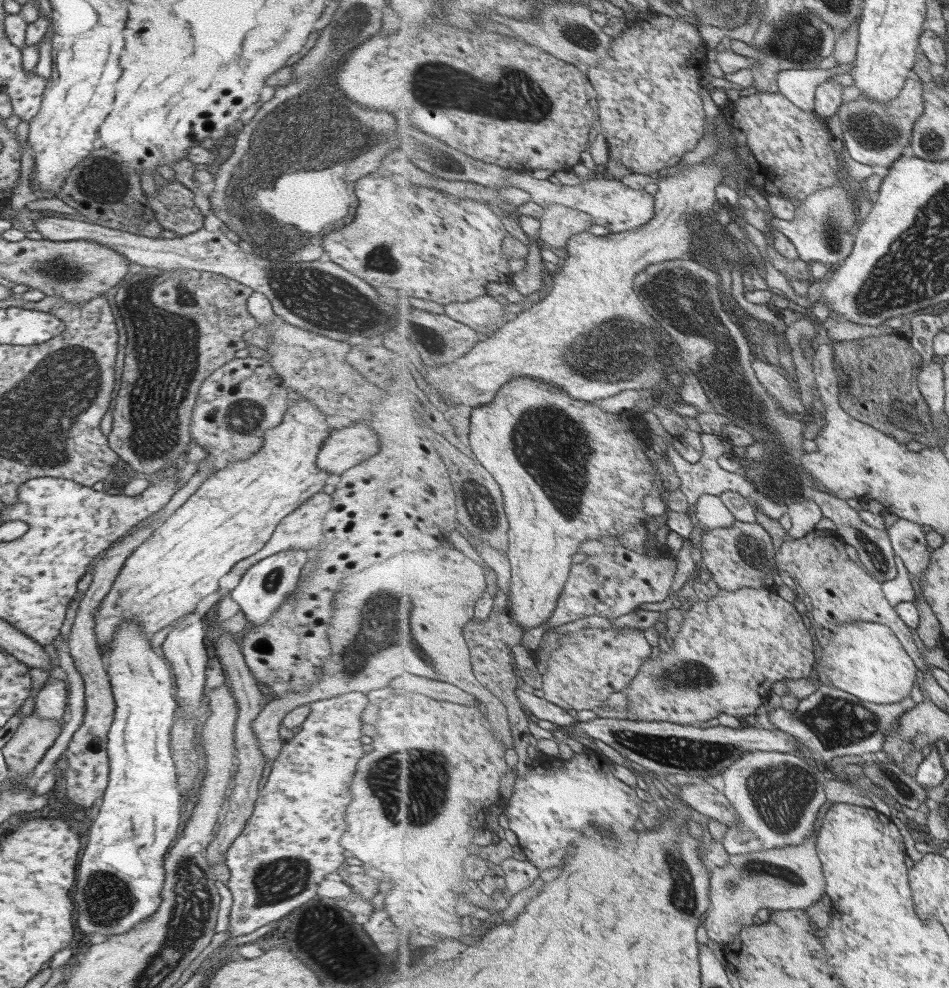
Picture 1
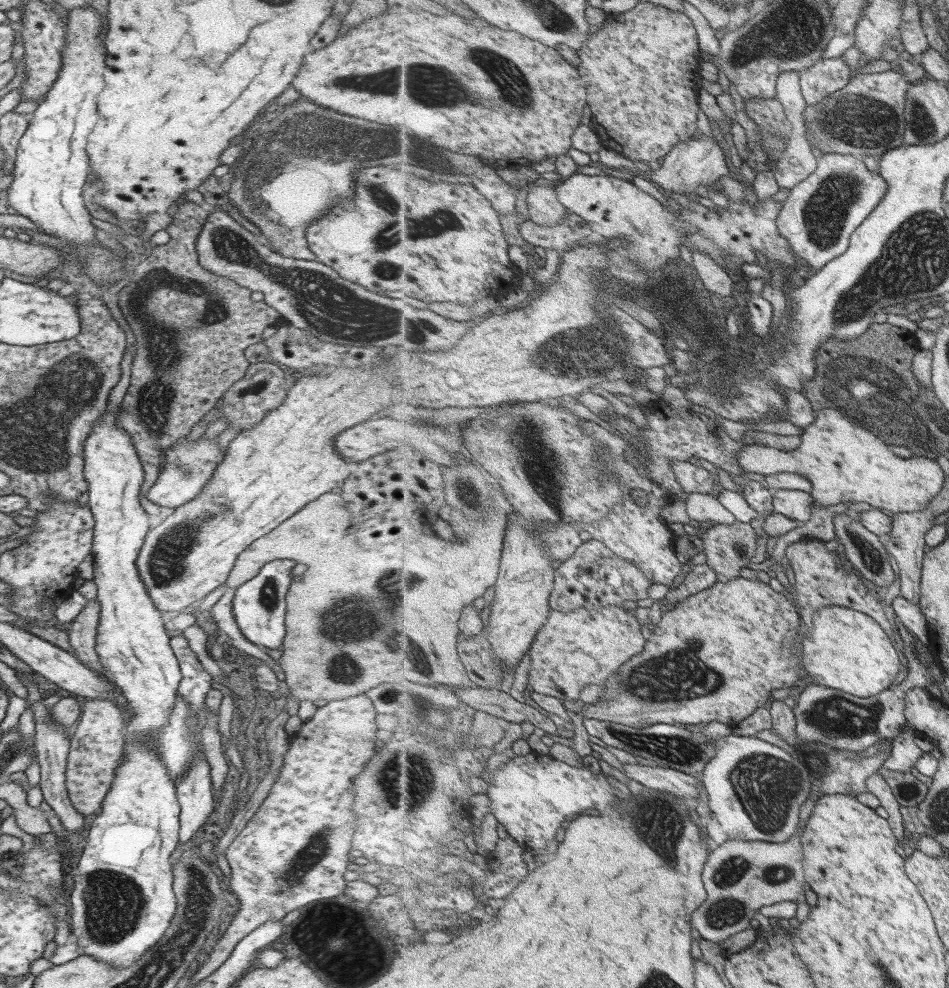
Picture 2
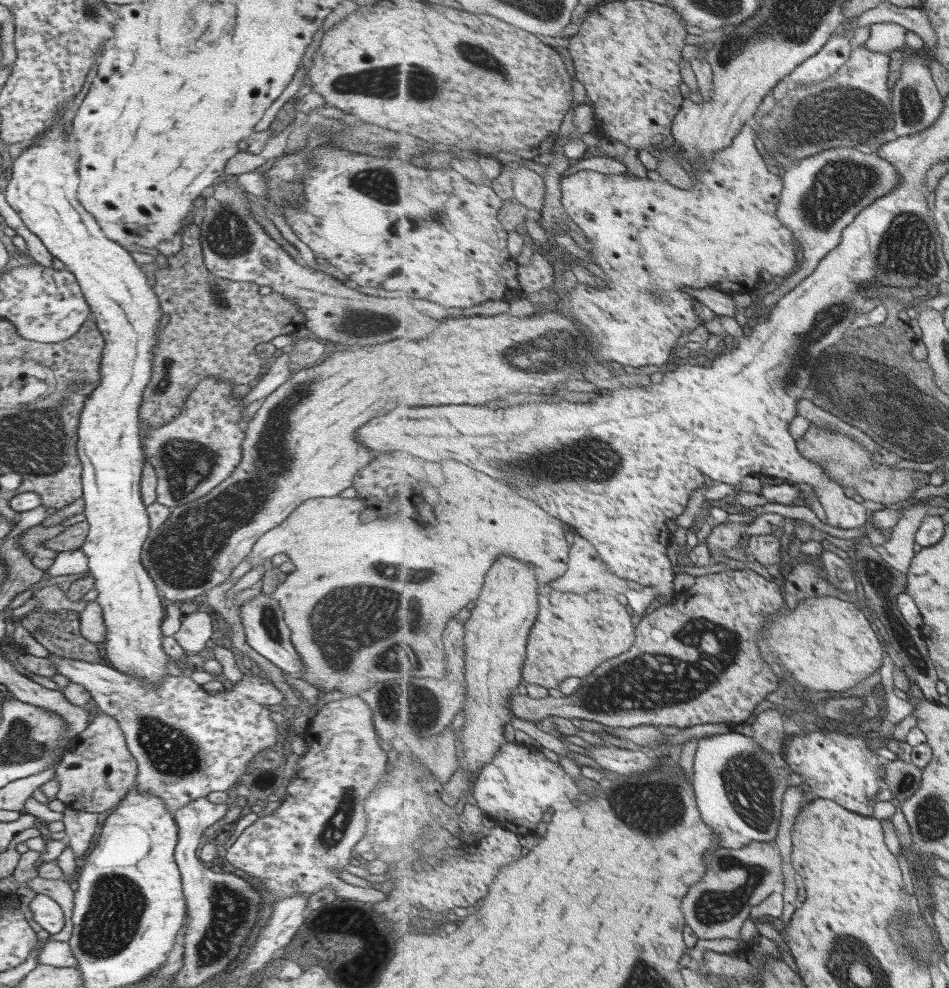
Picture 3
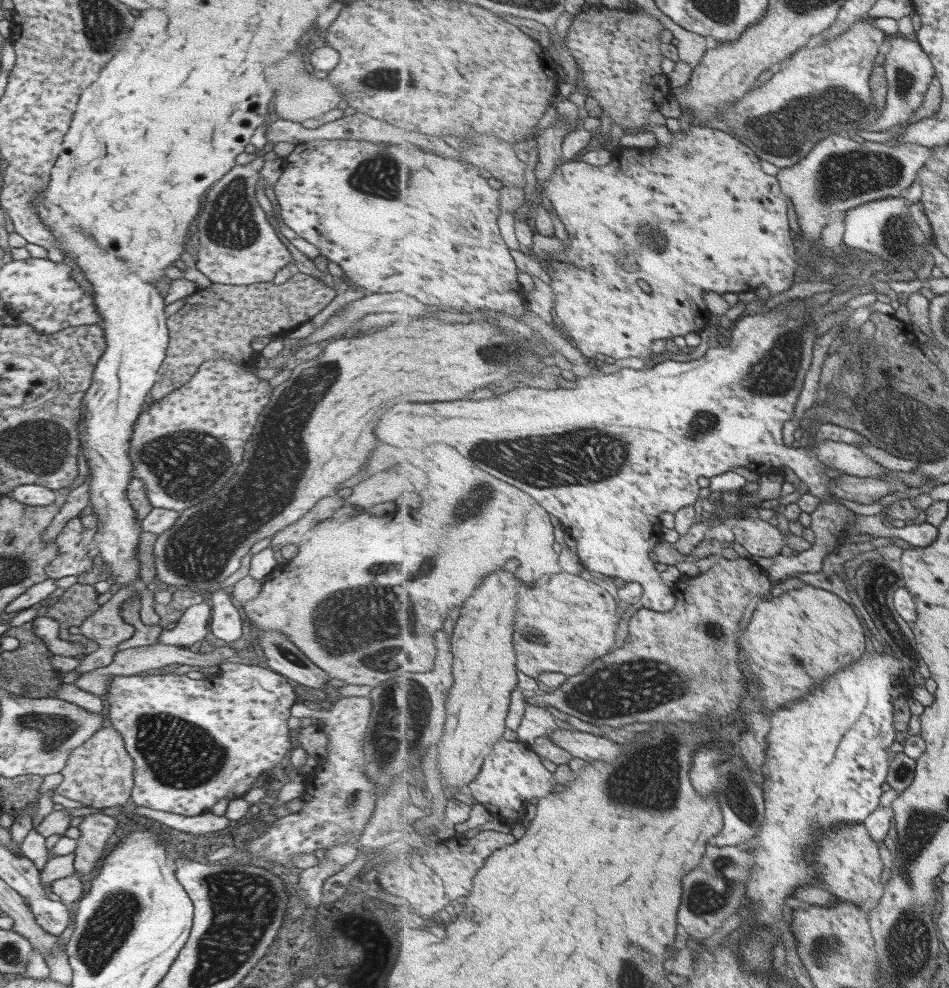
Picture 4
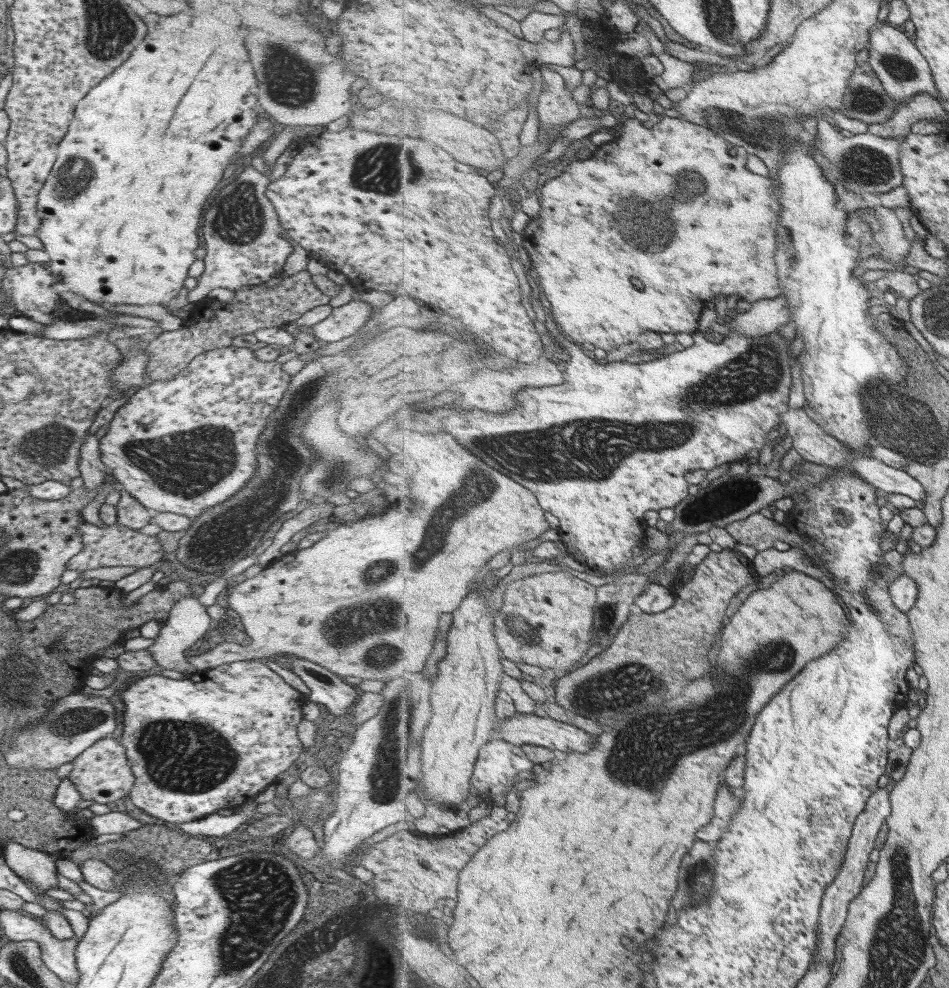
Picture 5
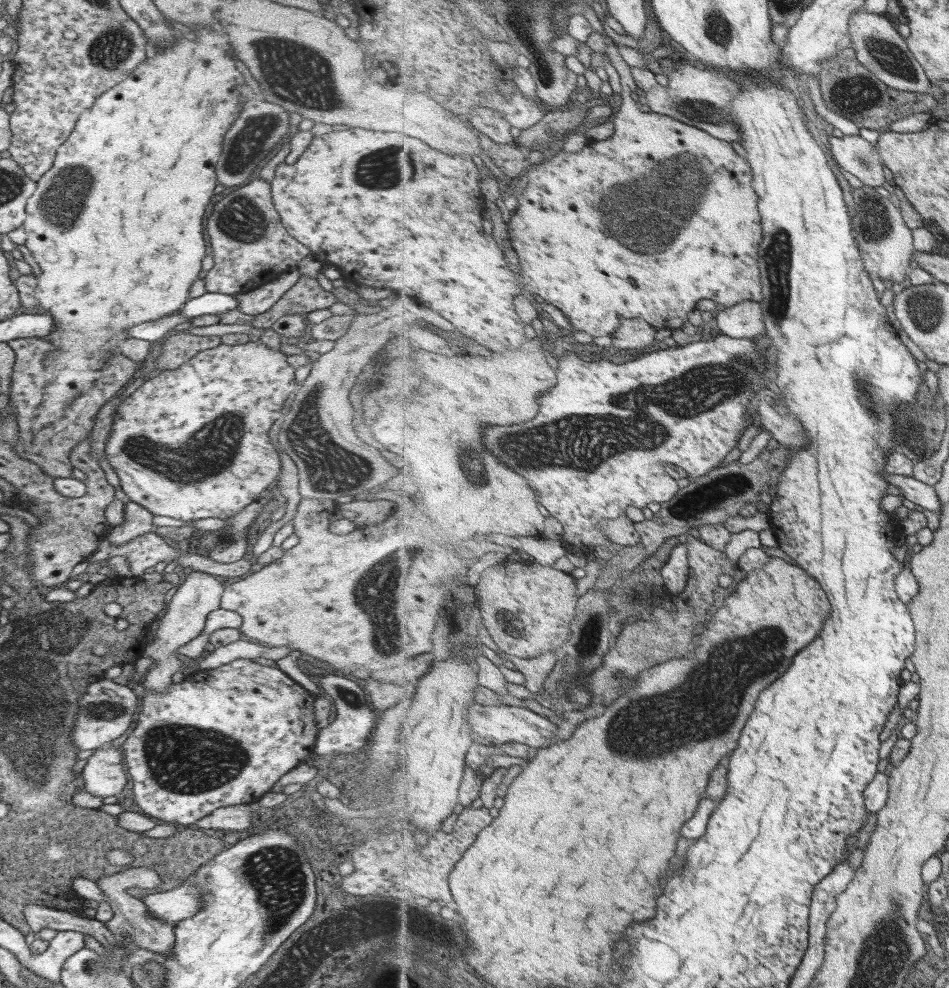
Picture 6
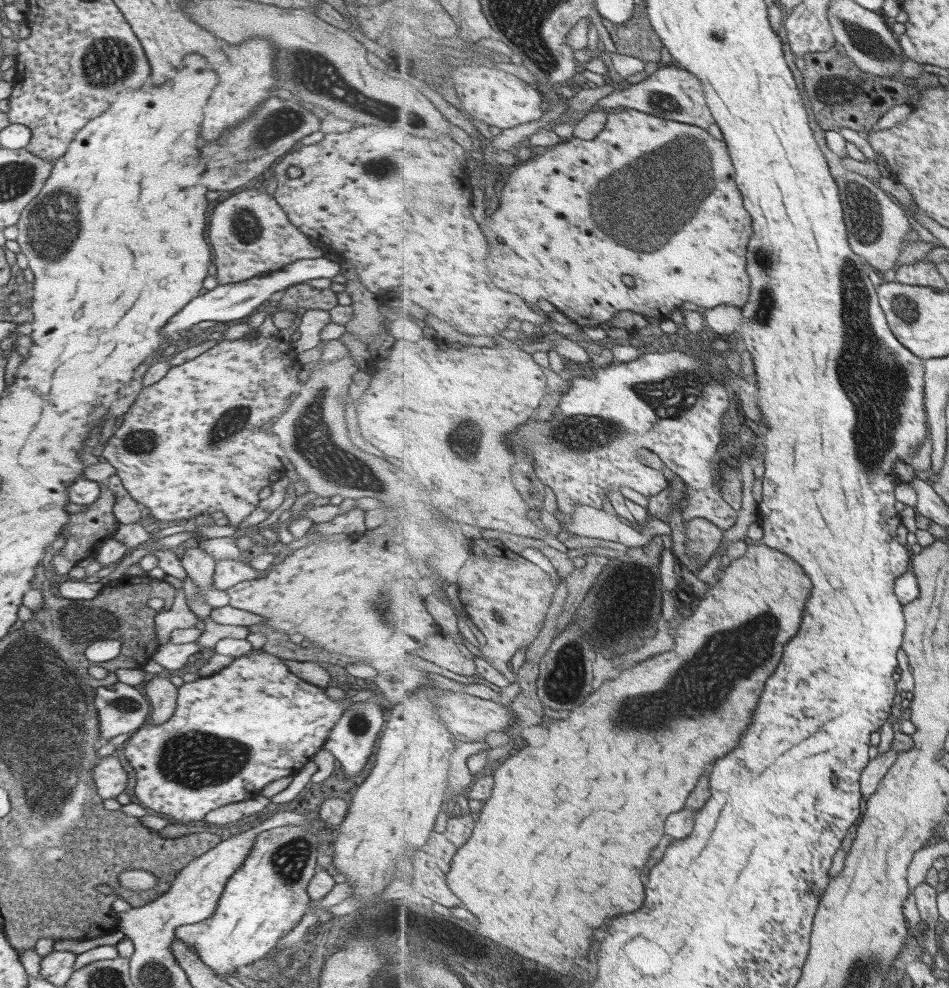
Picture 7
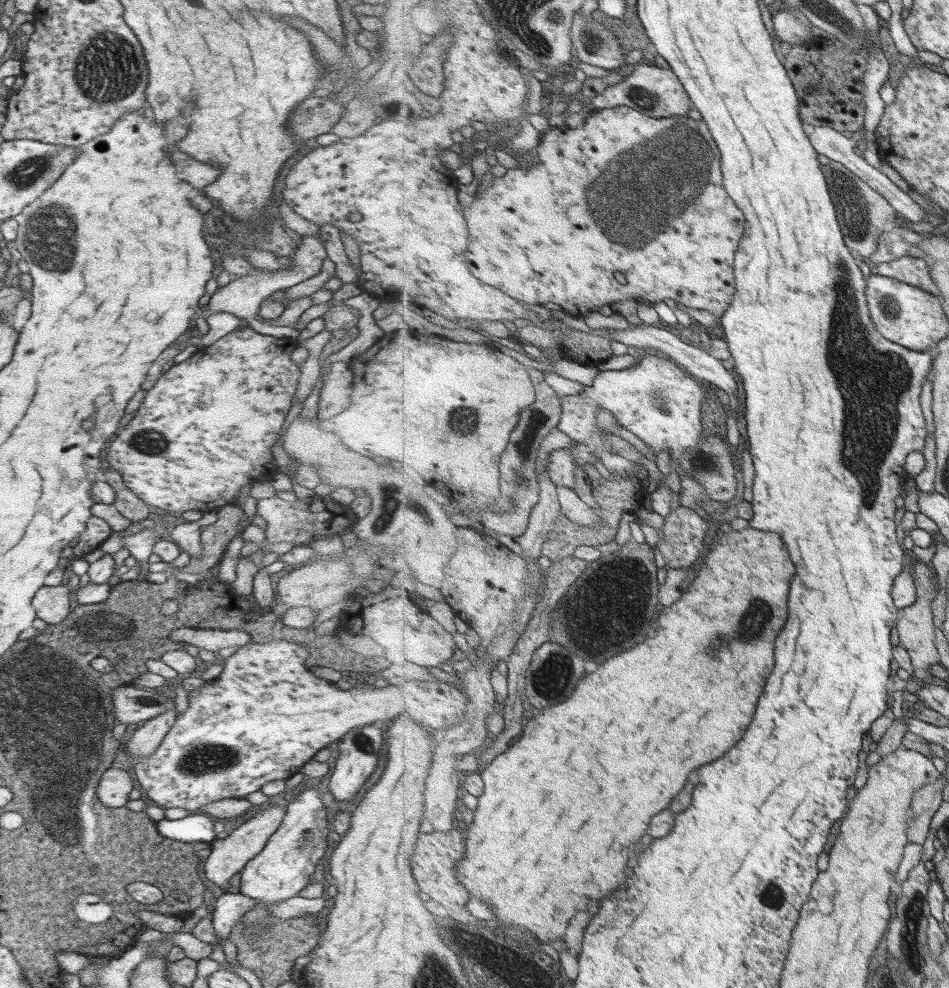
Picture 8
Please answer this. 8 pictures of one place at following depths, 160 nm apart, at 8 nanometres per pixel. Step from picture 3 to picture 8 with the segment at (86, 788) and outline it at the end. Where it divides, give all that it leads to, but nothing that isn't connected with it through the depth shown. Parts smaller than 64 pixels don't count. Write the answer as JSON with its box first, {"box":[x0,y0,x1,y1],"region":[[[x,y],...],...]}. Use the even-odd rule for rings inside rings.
{"box":[96,767,133,808],"region":[[[109,767],[102,772],[96,786],[96,797],[99,805],[119,808],[129,799],[133,782],[126,771]]]}

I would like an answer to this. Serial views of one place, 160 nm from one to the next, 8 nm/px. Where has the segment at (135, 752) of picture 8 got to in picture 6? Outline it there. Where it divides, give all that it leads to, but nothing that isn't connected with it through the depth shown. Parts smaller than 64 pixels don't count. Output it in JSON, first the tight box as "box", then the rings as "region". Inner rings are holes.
{"box":[141,569,222,693],"region":[[[187,569],[182,584],[176,589],[171,600],[169,600],[167,609],[159,617],[159,628],[157,628],[157,634],[154,635],[156,641],[153,641],[150,644],[151,646],[149,644],[143,645],[142,657],[153,661],[152,668],[141,679],[141,685],[145,689],[156,693],[164,693],[165,688],[172,683],[171,676],[175,672],[188,673],[187,670],[179,669],[181,662],[174,655],[175,651],[201,633],[207,614],[220,607],[222,592],[220,578],[205,572]]]}

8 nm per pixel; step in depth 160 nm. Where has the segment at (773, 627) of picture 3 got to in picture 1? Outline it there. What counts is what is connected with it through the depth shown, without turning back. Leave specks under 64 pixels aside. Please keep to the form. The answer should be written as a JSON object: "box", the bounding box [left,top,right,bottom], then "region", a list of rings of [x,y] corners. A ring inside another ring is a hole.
{"box":[821,621,919,704],"region":[[[863,621],[840,624],[836,632],[821,650],[821,666],[830,679],[827,683],[875,704],[895,704],[911,696],[919,670],[895,631],[885,624]]]}

